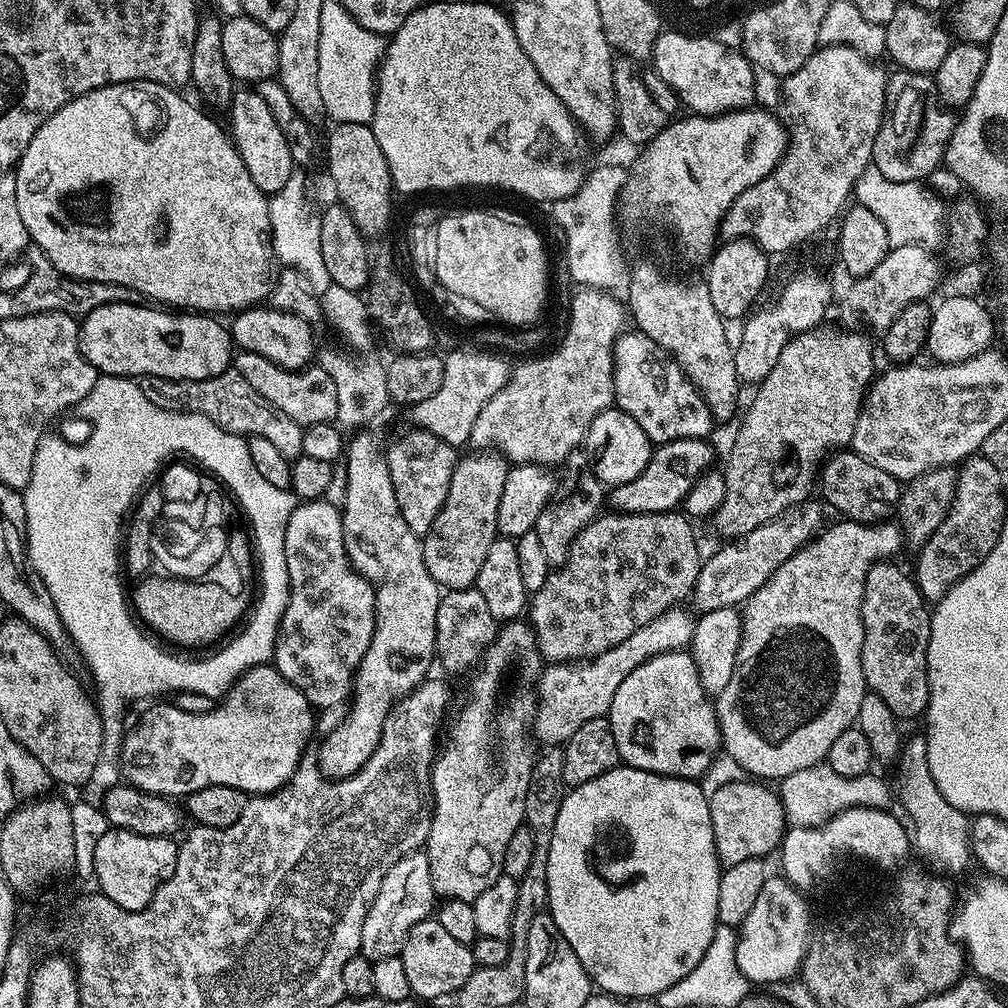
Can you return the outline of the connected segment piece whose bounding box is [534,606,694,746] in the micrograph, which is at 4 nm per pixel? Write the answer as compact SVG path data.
M677 606L664 612L658 618L646 622L630 638L618 642L610 650L587 662L569 662L567 664L548 664L540 673L539 680L534 685L535 698L538 701L538 711L534 716L536 736L548 746L563 745L565 740L582 726L582 722L590 722L590 718L605 715L614 702L614 693L622 686L622 678L626 678L642 662L654 658L658 654L678 652L687 649L692 642L693 617L683 612L683 607Z

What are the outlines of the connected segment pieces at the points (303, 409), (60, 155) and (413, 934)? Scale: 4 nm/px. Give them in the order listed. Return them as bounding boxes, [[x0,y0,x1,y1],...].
[[234,350,338,426],[15,80,274,314],[400,918,477,1000]]

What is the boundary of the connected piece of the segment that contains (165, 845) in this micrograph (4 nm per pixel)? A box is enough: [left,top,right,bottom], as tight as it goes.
[92,827,180,912]

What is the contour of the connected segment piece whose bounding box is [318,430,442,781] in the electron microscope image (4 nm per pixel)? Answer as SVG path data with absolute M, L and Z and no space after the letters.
M359 431L346 450L346 465L349 470L349 486L346 491L346 504L342 509L344 518L344 545L348 561L360 575L371 580L376 590L376 625L370 638L370 646L356 670L354 687L350 693L352 709L348 717L329 734L324 745L318 748L320 772L331 781L347 780L372 757L380 745L380 735L388 712L397 700L403 700L409 692L419 688L429 675L428 667L434 664L436 654L436 611L442 595L439 584L430 578L424 561L424 545L421 537L416 536L406 526L398 510L398 498L394 494L394 482L390 478L387 459L376 446L370 431Z

